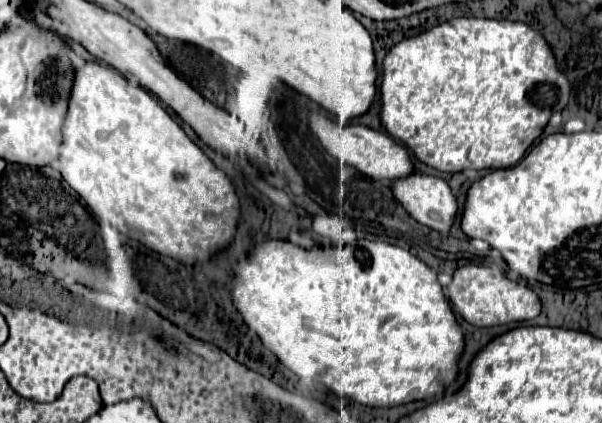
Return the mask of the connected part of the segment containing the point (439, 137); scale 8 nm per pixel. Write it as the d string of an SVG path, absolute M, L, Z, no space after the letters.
M453 18L449 22L443 22L415 38L401 40L391 48L391 52L383 60L381 68L381 122L389 130L389 134L397 140L401 140L423 164L433 166L441 172L461 172L467 168L475 170L497 170L497 168L511 168L515 166L525 152L533 146L533 142L543 134L549 118L553 112L561 112L571 96L571 84L567 76L559 70L555 54L545 40L545 36L539 30L533 30L525 22L511 22L511 20L487 20L487 18Z

